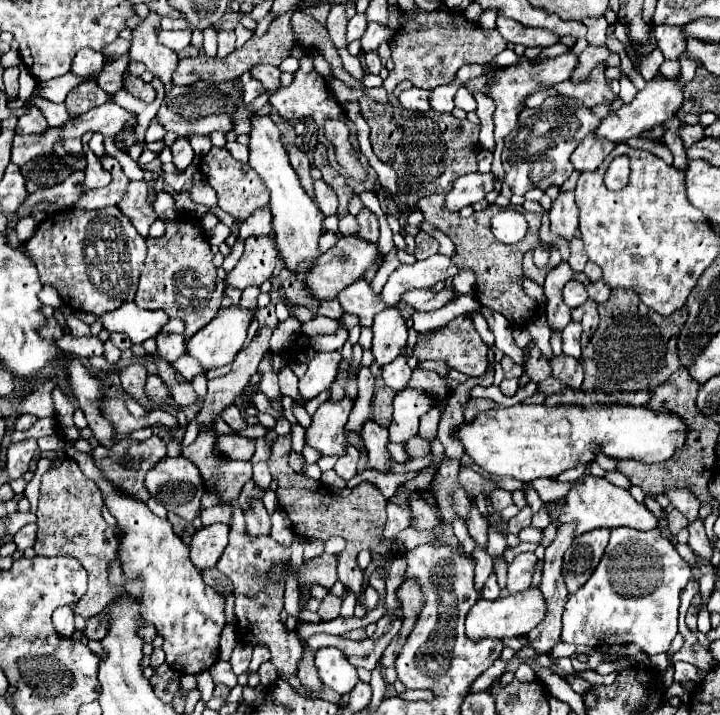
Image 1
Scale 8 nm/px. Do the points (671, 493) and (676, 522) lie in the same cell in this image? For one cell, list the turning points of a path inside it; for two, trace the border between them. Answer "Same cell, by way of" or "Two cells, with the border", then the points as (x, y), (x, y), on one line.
Two cells, with the border (671, 508), (677, 509), (683, 516), (686, 516), (688, 523)

